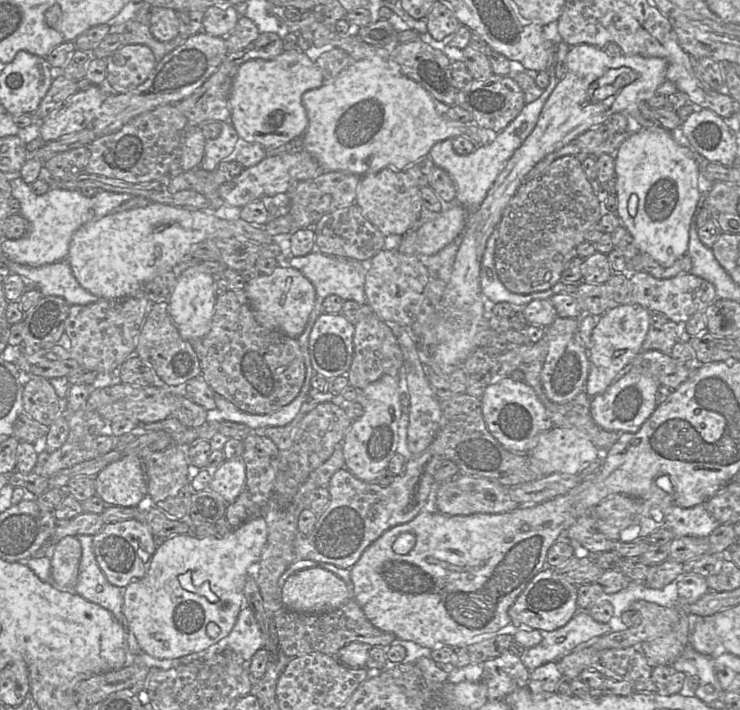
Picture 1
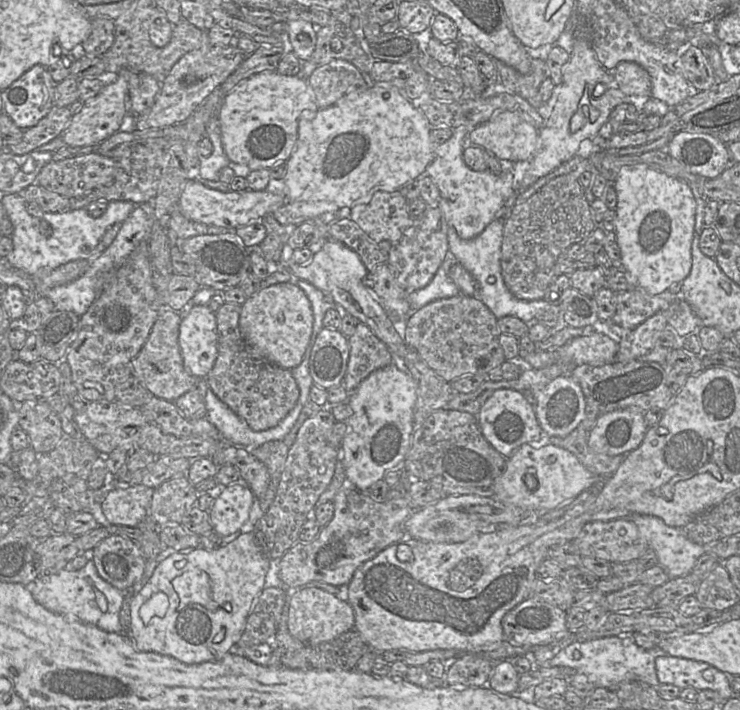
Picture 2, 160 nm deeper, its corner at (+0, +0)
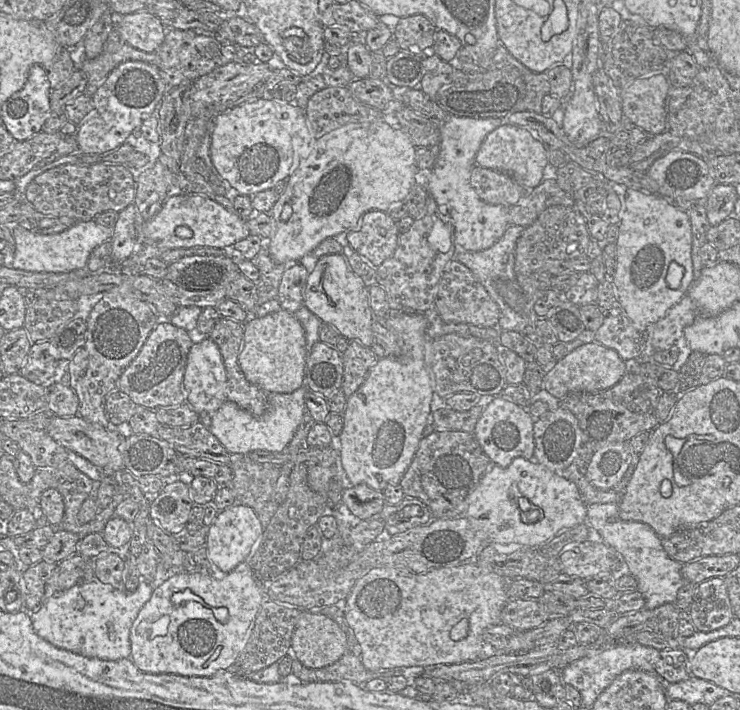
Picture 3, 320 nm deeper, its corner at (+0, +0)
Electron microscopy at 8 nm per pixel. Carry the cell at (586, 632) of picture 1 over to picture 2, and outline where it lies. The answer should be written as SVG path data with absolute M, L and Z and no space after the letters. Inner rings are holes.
M605 637L588 641L576 641L572 645L560 650L551 660L550 666L569 667L575 673L584 674L588 680L595 686L612 689L625 682L641 681L649 684L653 688L659 687L659 680L655 668L655 659L657 655L665 653L664 651L653 649L644 650L634 643L629 637Z

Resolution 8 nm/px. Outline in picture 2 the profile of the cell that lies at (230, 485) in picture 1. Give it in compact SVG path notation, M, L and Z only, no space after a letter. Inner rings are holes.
M236 482L226 487L219 487L219 494L209 511L213 530L221 537L239 534L249 519L253 504L253 493L245 482Z

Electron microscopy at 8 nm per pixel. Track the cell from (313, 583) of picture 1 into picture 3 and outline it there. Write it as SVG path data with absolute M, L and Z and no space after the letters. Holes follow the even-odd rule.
M301 611L291 647L306 667L319 669L339 660L347 649L347 636L339 624L321 611Z

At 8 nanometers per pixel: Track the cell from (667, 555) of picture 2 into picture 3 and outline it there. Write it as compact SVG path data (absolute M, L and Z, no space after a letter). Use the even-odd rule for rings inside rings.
M617 503L590 504L587 523L626 562L630 573L637 580L637 590L644 598L644 607L651 610L663 604L675 603L677 594L684 584L681 574L683 564L670 558L660 538L647 524L639 521L624 521L619 517Z

